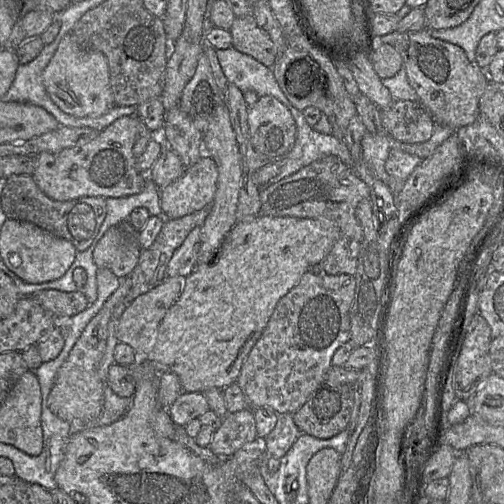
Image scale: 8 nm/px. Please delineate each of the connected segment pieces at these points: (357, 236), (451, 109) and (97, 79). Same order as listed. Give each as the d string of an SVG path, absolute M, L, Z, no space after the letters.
M327 156L261 190L259 195L263 215L327 219L335 223L340 231L338 241L330 253L309 271L314 274L355 275L364 237L355 212L362 200L370 198L370 188L352 172L349 166L336 156Z
M427 29L408 32L408 37L406 74L409 84L419 97L419 103L430 113L436 124L457 130L474 123L480 115L479 100L491 82L487 69L484 70L475 62L470 62L461 47L432 37Z
M67 33L42 73L44 87L53 103L64 113L78 117L99 117L113 106L109 66L98 50L82 49L72 33Z

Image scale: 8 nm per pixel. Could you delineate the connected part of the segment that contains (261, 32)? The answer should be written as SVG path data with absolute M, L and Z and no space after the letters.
M252 13L236 17L229 32L232 47L272 68L277 61L277 50L269 34L256 22Z

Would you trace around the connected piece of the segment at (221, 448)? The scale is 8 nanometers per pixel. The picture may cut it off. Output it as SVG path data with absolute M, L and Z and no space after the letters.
M251 408L228 413L223 419L221 426L214 431L212 440L209 444L209 448L212 453L219 458L225 459L232 456L237 450L242 448L248 443L252 443L257 440L256 424L254 413Z

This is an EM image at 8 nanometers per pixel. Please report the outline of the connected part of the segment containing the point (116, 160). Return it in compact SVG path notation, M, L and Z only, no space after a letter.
M137 115L115 120L99 135L80 146L65 148L57 153L43 152L36 156L33 178L38 187L57 201L74 200L85 196L125 197L140 193L148 178L136 168L133 146L139 132Z

